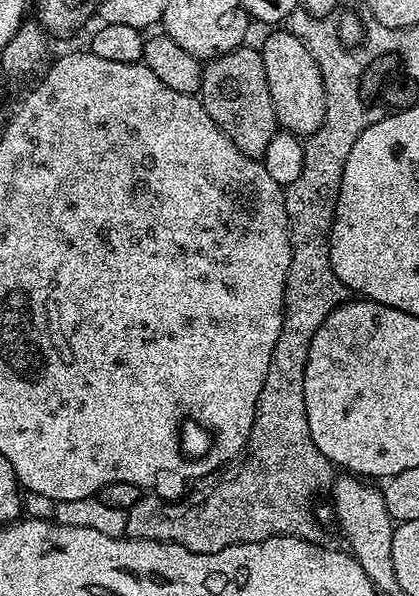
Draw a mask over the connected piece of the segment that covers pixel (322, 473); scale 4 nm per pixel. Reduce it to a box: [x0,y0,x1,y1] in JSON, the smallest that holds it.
[126,120,362,554]

